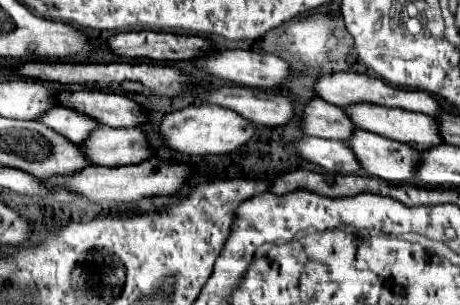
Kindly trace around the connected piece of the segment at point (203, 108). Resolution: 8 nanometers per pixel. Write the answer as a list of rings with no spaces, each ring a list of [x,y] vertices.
[[[191,105],[181,111],[165,115],[161,123],[161,133],[165,137],[167,147],[185,155],[203,157],[203,155],[223,155],[235,151],[257,133],[257,125],[241,117],[233,109],[225,109],[221,105]]]

